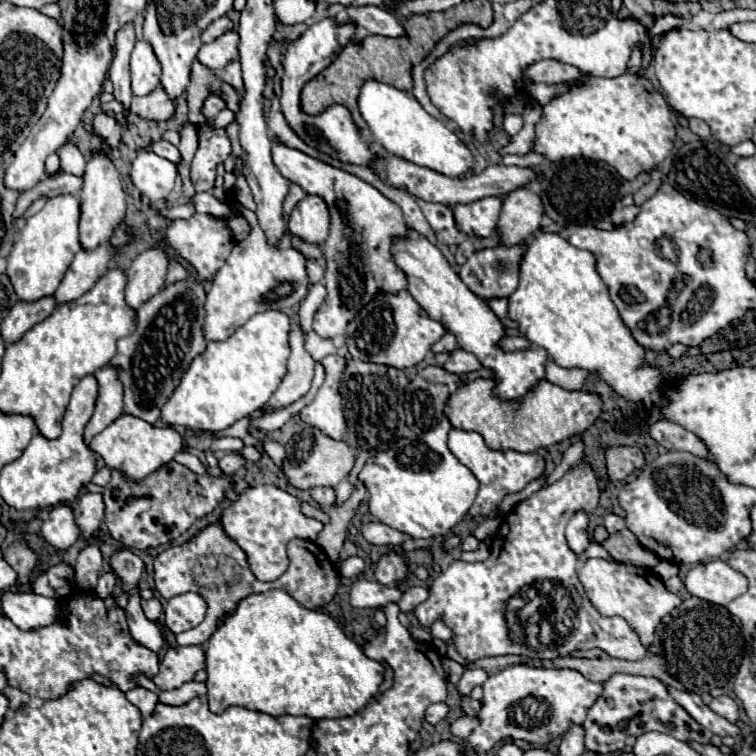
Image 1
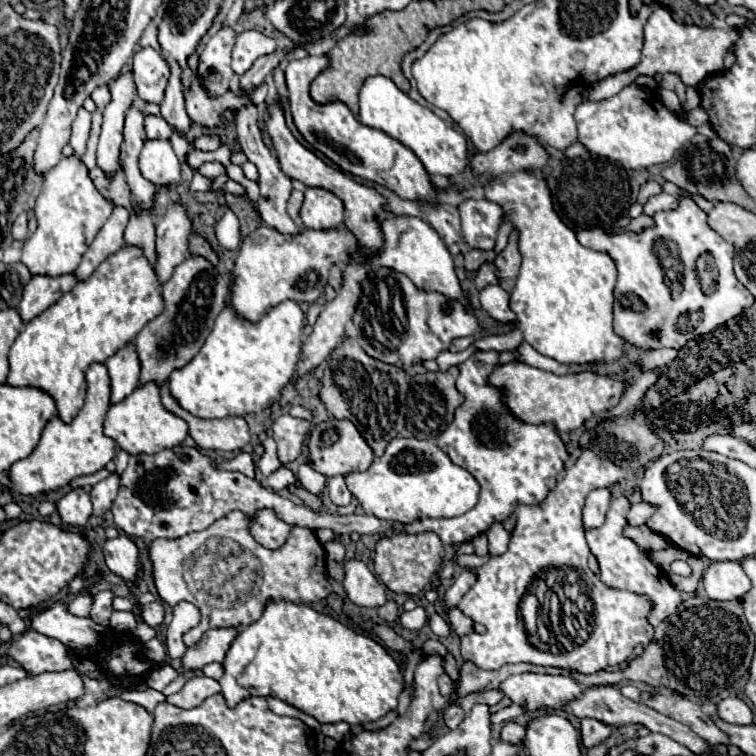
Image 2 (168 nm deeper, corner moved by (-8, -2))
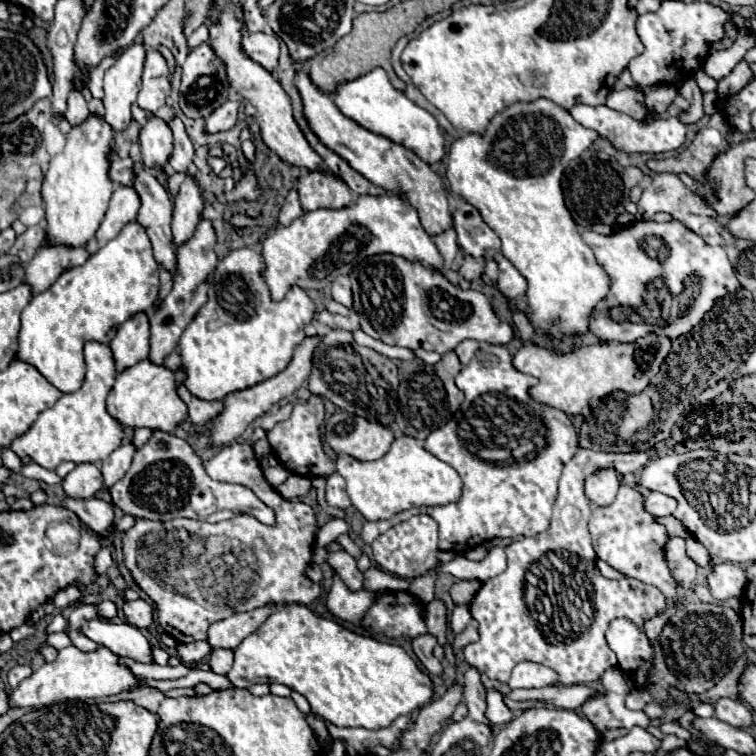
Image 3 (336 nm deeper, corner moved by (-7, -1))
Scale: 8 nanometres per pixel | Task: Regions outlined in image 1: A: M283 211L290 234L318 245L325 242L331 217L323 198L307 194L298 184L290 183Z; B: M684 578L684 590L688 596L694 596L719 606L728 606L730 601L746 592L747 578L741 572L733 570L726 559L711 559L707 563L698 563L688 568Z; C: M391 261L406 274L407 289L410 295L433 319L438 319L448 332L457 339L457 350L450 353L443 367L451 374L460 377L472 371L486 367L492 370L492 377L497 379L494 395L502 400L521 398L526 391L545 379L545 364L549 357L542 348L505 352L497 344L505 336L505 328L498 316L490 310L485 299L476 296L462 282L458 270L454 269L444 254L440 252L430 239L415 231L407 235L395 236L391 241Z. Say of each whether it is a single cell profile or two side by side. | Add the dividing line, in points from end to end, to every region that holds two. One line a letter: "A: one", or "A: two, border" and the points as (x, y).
A: two, border (307, 194), (296, 205), (286, 216)
B: one
C: two, border (457, 347), (469, 351), (481, 363), (482, 367)

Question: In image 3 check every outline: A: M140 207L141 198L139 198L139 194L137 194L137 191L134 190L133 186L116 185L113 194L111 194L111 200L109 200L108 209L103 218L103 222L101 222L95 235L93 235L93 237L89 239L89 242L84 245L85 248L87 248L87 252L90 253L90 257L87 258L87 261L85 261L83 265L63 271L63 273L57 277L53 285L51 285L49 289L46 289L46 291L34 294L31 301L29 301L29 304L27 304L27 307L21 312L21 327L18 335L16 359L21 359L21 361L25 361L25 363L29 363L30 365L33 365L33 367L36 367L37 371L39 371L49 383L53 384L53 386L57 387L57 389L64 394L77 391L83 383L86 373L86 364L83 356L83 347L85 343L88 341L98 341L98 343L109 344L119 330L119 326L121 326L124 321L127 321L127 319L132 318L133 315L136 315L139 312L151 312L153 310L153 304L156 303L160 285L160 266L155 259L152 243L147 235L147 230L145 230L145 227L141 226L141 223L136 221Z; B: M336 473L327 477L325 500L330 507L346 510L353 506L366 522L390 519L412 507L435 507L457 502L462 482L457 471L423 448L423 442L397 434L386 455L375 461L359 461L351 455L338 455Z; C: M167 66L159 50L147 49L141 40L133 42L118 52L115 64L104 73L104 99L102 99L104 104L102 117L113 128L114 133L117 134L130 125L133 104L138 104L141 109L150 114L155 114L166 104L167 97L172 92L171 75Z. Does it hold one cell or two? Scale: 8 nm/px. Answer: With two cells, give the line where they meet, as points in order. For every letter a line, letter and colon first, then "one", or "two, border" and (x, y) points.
A: two, border (135, 220), (130, 220), (115, 236), (90, 254)
B: two, border (336, 471), (344, 480), (346, 495), (352, 505)
C: two, border (147, 49), (141, 71), (141, 85), (135, 100), (136, 103)

